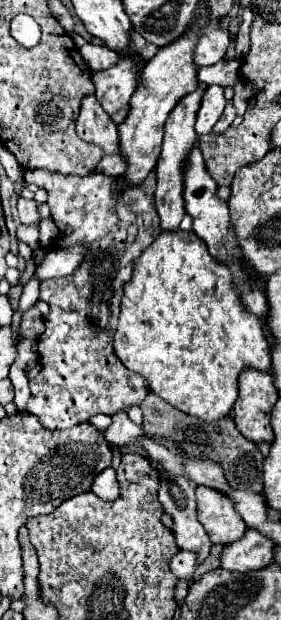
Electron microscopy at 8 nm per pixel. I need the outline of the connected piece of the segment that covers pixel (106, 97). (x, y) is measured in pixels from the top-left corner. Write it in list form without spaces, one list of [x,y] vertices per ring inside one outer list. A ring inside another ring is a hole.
[[[127,57],[119,59],[119,63],[107,71],[91,73],[91,81],[95,85],[95,97],[115,125],[119,125],[125,119],[129,99],[137,89],[135,73],[137,65],[133,65],[133,61],[129,61]]]

